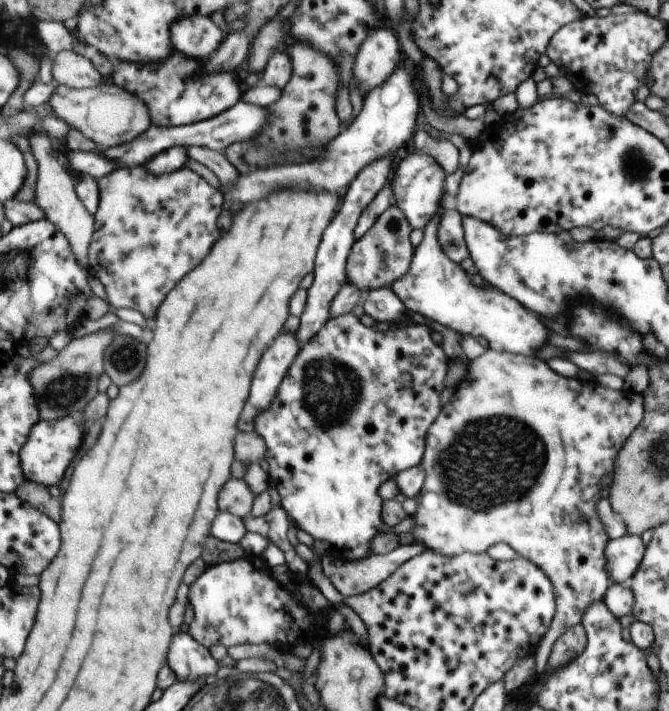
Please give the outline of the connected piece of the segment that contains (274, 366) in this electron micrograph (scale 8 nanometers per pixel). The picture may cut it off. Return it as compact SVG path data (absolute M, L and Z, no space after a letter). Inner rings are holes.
M283 332L283 338L279 338L279 342L275 342L267 354L263 354L263 362L259 362L259 374L255 374L255 382L251 382L251 402L247 402L247 410L243 410L243 422L237 422L239 430L254 430L253 418L270 405L280 378L283 378L299 348L295 336Z

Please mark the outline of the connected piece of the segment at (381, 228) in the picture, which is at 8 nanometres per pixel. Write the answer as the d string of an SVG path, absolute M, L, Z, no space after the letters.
M391 205L361 235L350 249L346 258L346 282L363 291L386 288L394 280L408 272L414 247L410 243L412 229L399 207Z

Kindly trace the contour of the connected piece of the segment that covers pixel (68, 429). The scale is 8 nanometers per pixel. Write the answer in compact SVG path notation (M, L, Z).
M69 415L57 421L40 420L30 432L30 437L20 454L26 480L46 487L58 486L65 472L69 470L73 458L77 456L79 446L83 444L83 430L85 430L85 420L78 415Z

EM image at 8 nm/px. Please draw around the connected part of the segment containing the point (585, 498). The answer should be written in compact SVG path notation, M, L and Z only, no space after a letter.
M488 348L471 360L465 357L463 359L466 359L464 377L457 382L454 389L450 390L442 412L438 414L435 420L435 426L431 426L431 438L427 438L427 458L422 458L418 464L424 470L424 481L414 498L416 509L411 516L414 520L414 527L411 531L413 543L421 545L428 551L435 551L437 554L447 557L457 556L461 553L482 553L494 544L503 543L512 547L519 557L530 559L532 563L539 566L547 574L547 578L554 586L557 612L554 620L551 621L550 628L547 629L545 636L542 638L541 645L538 646L538 652L534 654L536 672L537 675L540 675L545 670L549 658L548 653L553 643L570 626L581 622L582 614L588 606L595 601L602 601L609 584L611 584L609 574L605 574L605 568L603 568L603 564L605 564L603 546L607 542L607 536L605 536L601 524L597 522L595 502L597 502L599 490L601 490L599 480L603 478L603 474L609 474L613 470L615 454L644 417L643 396L629 389L614 391L602 387L595 379L577 382L574 377L563 378L563 376L551 372L551 369L543 364L544 361L537 357L527 357L522 354L514 355L513 353L494 351Z

